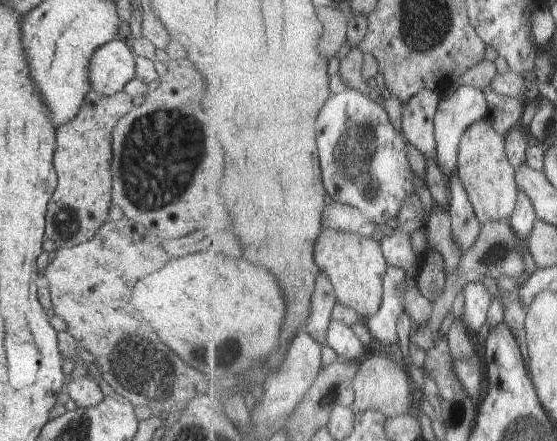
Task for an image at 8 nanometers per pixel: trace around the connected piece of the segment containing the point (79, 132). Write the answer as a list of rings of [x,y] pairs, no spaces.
[[[124,91],[112,96],[87,92],[79,113],[57,129],[55,169],[59,175],[57,189],[49,201],[45,235],[59,247],[75,247],[89,241],[108,219],[112,205],[112,131],[119,120],[134,108],[132,97]]]

